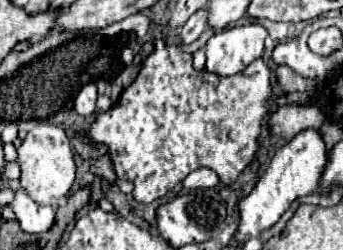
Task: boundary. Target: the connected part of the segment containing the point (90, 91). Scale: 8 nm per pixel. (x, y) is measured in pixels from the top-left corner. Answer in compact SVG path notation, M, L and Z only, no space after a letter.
M94 83L84 85L82 91L78 93L76 101L74 101L74 109L76 109L80 115L92 115L92 113L96 111L96 97L98 97L96 85L94 85Z

